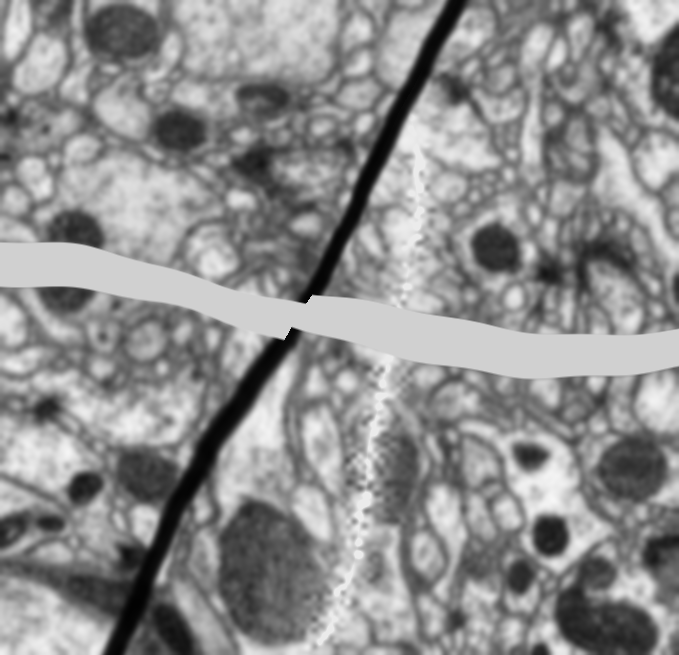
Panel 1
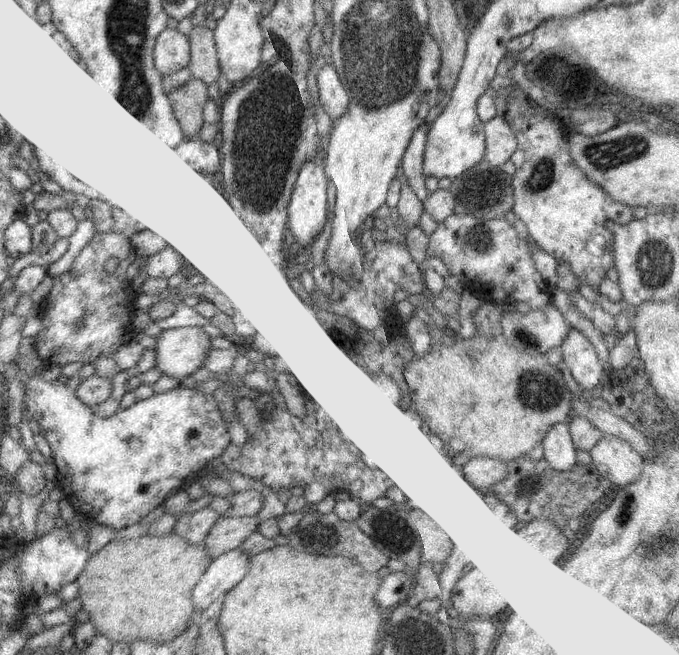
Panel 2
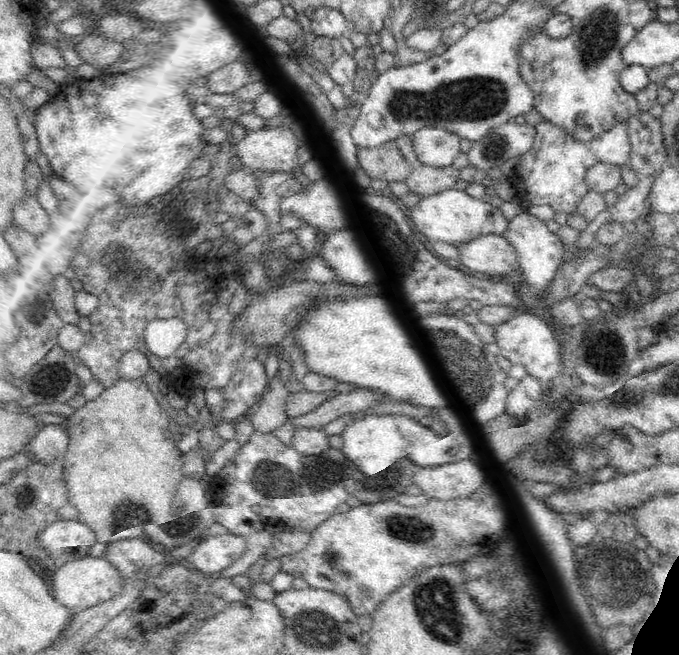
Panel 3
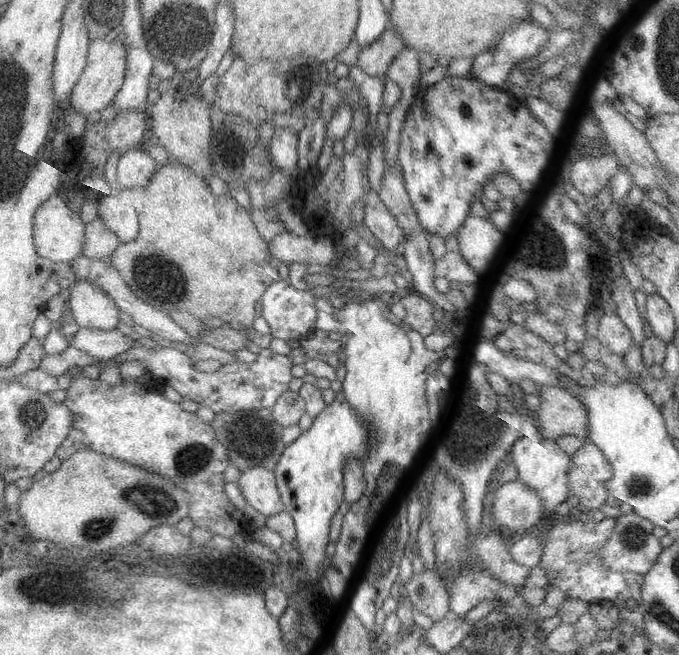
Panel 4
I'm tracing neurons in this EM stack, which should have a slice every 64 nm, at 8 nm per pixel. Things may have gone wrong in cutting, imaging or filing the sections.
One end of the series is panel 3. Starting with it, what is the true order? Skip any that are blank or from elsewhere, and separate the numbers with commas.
3, 2, 1, 4

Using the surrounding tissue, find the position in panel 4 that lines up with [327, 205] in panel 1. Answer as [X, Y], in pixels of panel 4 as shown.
[361, 233]

